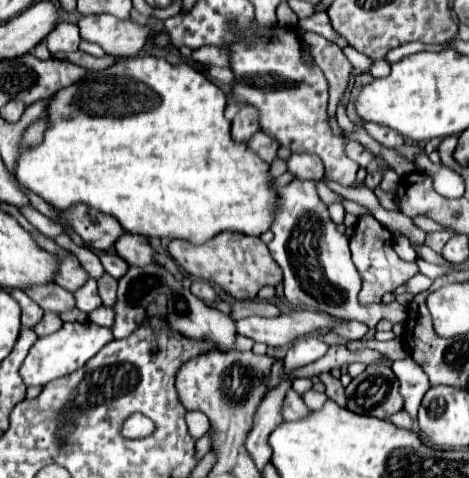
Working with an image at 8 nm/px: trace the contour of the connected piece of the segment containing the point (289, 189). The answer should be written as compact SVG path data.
M293 180L279 188L279 204L281 208L271 226L275 238L269 242L269 252L283 270L285 298L291 306L313 306L325 312L341 312L341 318L365 322L369 328L375 328L383 318L393 324L407 320L407 308L397 300L391 304L359 304L357 294L361 290L361 278L351 260L349 238L337 232L327 206L317 194L315 180Z

